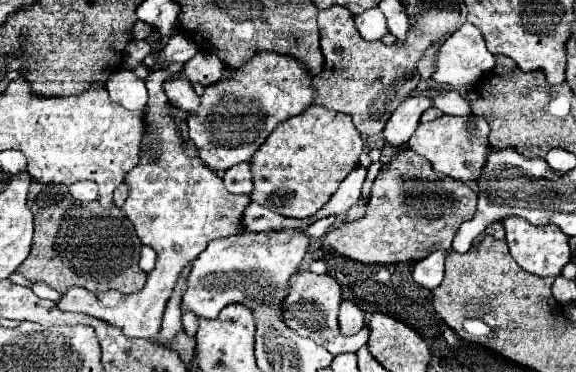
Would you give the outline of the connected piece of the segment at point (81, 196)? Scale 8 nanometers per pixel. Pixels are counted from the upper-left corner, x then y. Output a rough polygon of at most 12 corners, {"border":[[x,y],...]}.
{"border":[[77,181],[69,193],[79,201],[97,199],[95,181]]}

